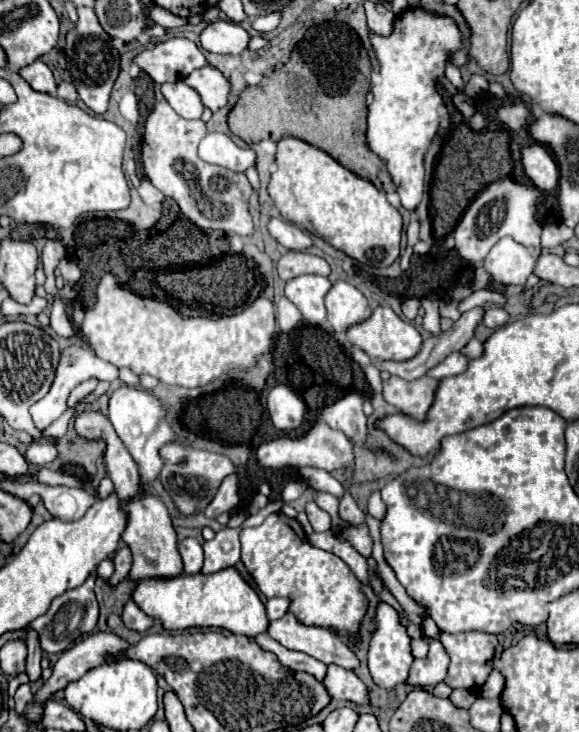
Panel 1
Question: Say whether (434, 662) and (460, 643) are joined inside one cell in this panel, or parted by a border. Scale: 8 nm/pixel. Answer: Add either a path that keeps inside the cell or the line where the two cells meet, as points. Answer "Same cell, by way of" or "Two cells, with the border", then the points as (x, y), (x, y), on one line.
Two cells, with the border (438, 639), (442, 643), (444, 650), (448, 653), (448, 656), (450, 657), (450, 665), (447, 671), (446, 679), (444, 681)

